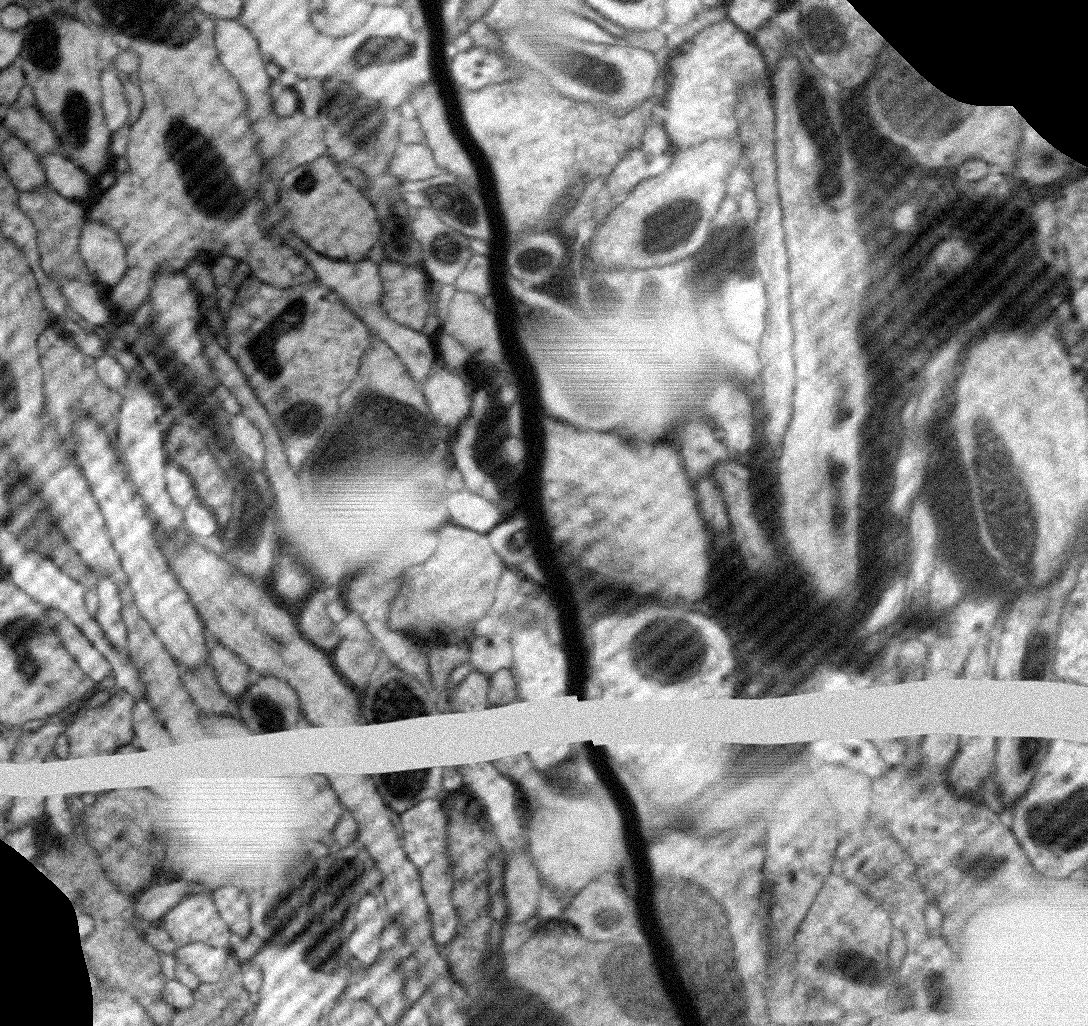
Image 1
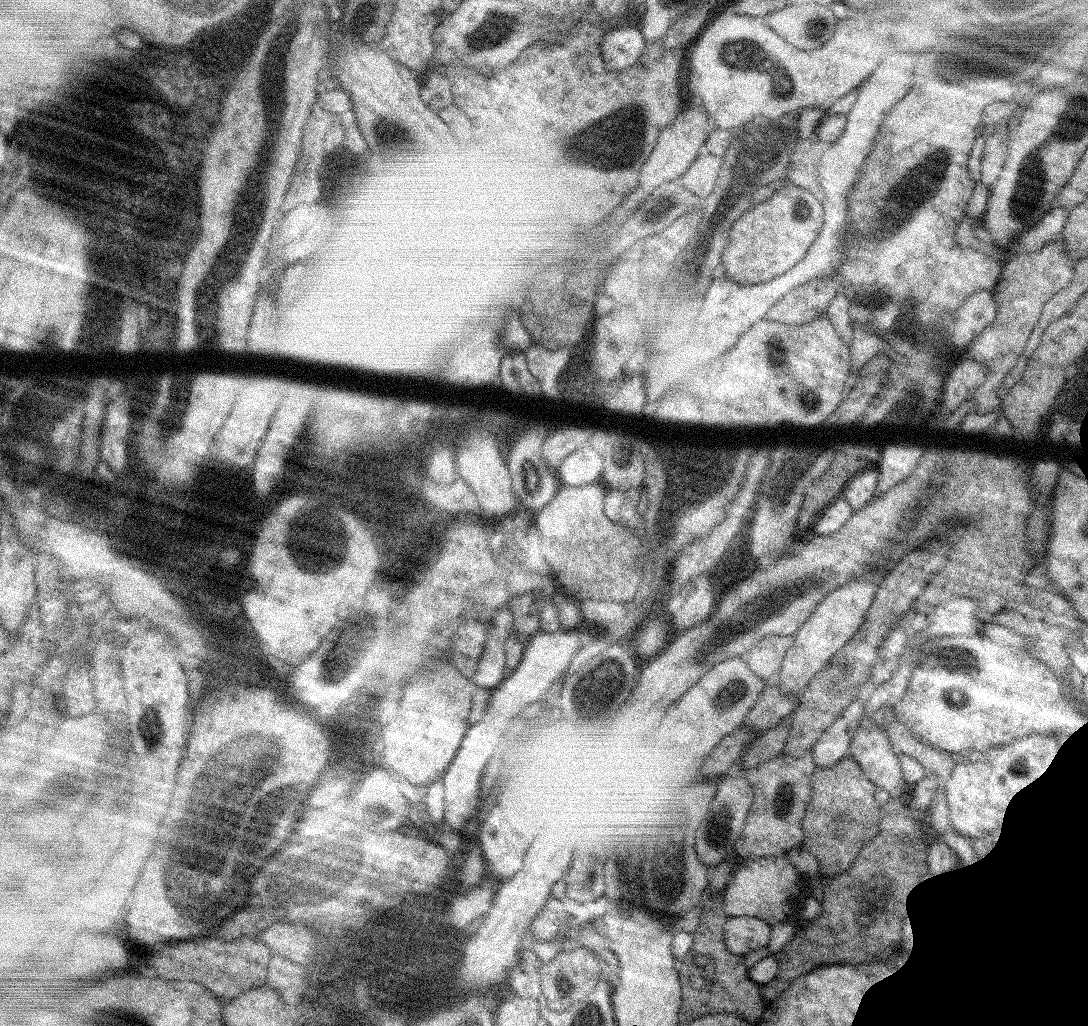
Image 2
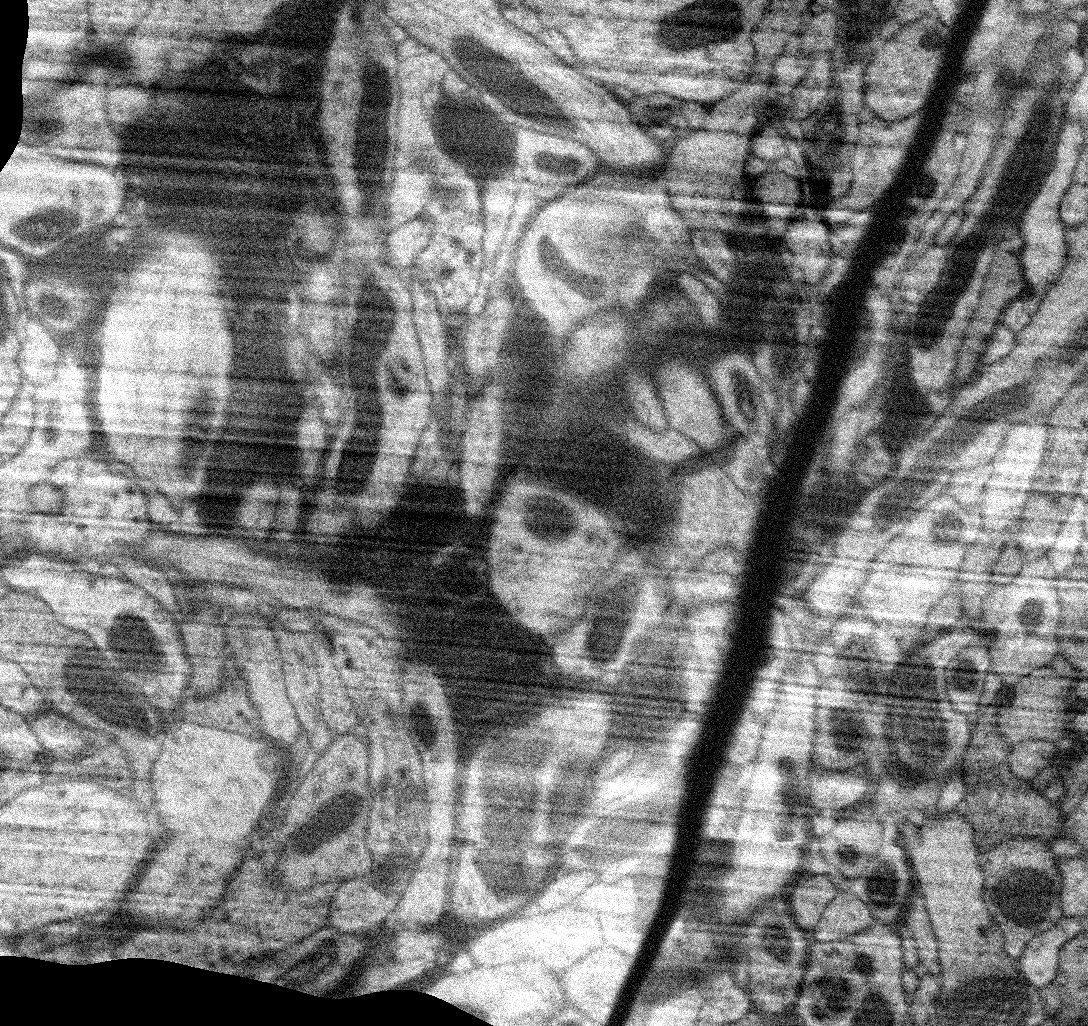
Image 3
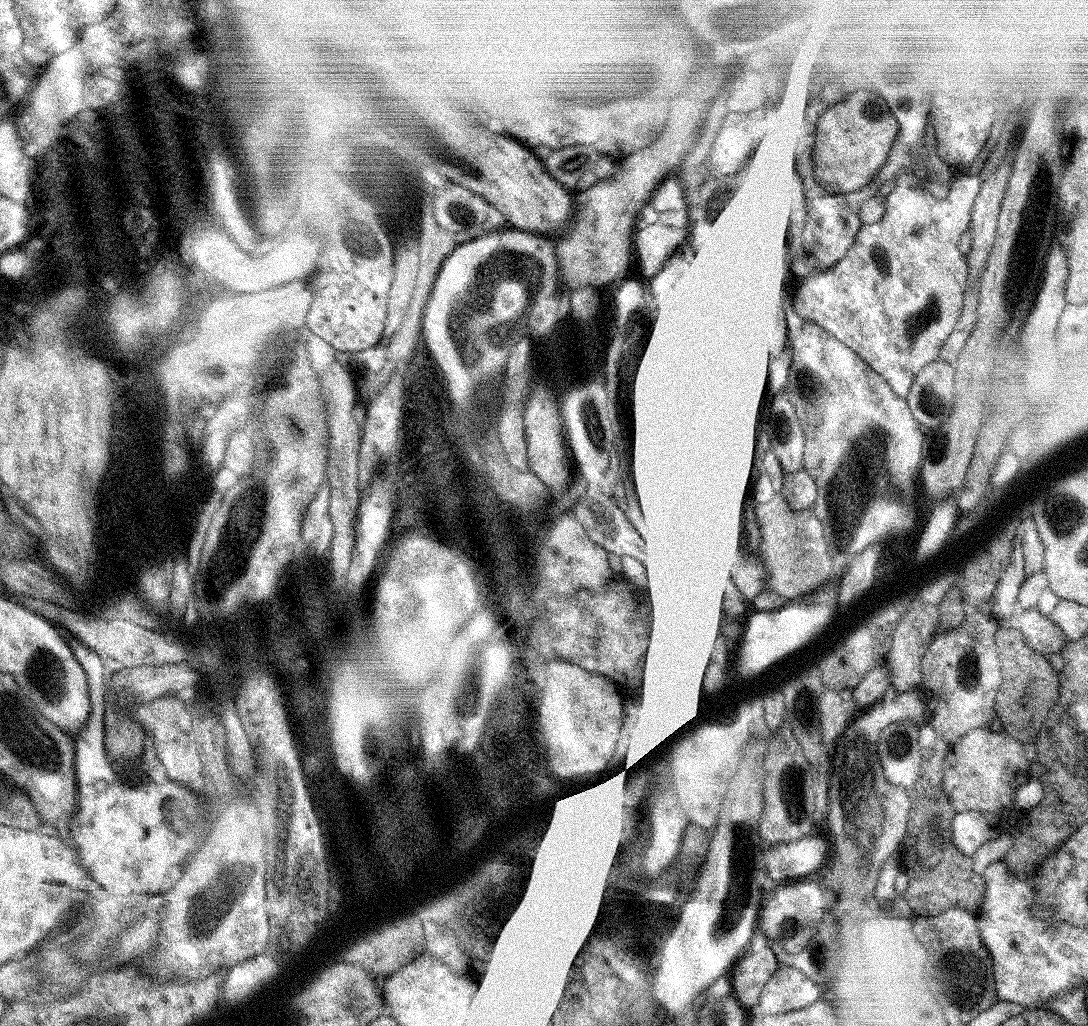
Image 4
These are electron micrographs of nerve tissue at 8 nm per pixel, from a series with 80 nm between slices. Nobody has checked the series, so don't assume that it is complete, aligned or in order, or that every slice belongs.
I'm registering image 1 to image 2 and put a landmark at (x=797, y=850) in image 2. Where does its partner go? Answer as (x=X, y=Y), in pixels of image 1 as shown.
(x=163, y=871)

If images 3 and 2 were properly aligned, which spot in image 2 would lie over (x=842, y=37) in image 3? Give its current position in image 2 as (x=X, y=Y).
(x=725, y=189)

